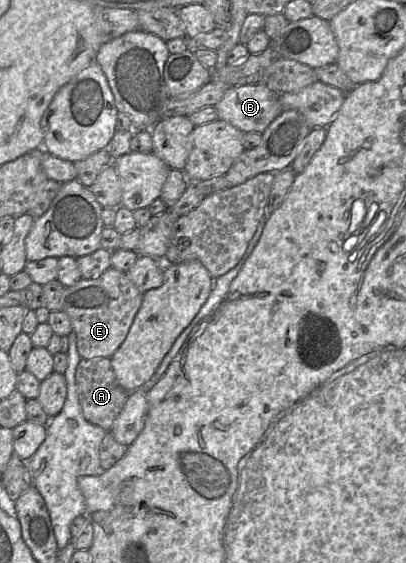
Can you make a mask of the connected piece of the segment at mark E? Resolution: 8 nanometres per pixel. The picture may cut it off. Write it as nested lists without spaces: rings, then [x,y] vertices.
[[[112,267],[96,279],[82,278],[73,286],[66,287],[62,310],[69,316],[76,333],[80,357],[110,358],[126,339],[143,295],[126,273]]]

